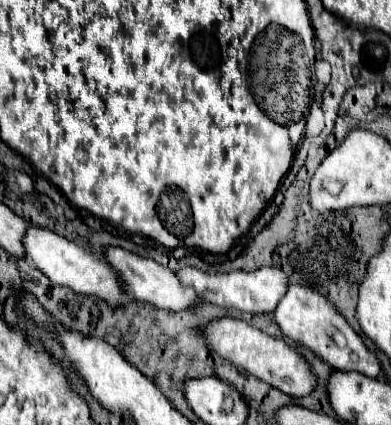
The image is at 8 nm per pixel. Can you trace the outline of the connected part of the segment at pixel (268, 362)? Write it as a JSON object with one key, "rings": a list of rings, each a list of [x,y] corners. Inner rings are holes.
{"rings":[[[225,317],[225,319],[211,321],[207,325],[207,329],[199,335],[205,337],[207,345],[219,357],[231,361],[233,365],[245,369],[249,375],[255,375],[257,379],[281,389],[283,393],[287,393],[291,397],[297,397],[297,399],[305,397],[317,387],[317,375],[315,375],[313,367],[309,365],[309,361],[303,355],[297,353],[295,347],[291,347],[285,339],[271,337],[271,335],[263,333],[261,329],[241,321],[241,319]]]}

